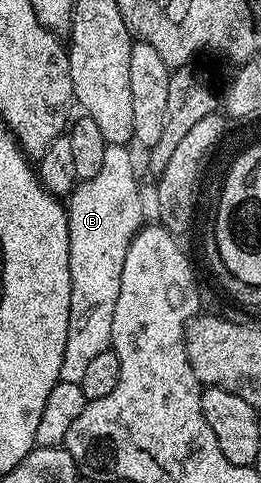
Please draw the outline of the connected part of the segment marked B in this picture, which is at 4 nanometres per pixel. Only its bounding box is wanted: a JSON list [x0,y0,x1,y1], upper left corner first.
[61,145,145,382]

